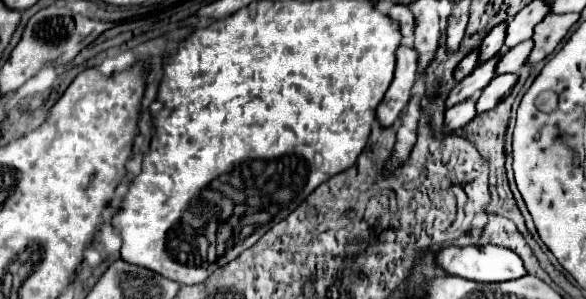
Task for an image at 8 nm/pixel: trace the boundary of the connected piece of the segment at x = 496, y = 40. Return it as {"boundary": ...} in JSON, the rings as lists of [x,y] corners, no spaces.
{"boundary":[[[497,25],[497,29],[489,31],[489,35],[483,39],[483,43],[479,47],[479,65],[489,61],[491,57],[499,55],[499,51],[503,47],[503,39],[505,39],[505,25]]]}

